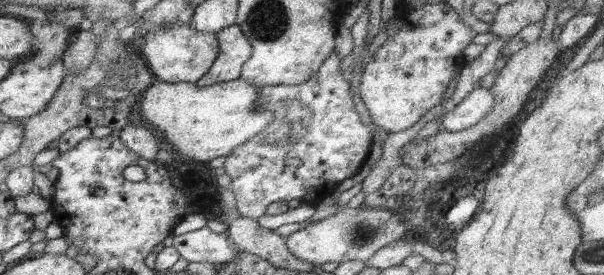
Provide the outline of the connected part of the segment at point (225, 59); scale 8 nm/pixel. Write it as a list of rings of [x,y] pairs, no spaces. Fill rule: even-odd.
[[[234,24],[215,33],[219,53],[214,64],[198,82],[198,86],[210,86],[240,79],[244,63],[251,57],[253,48],[242,30]]]

